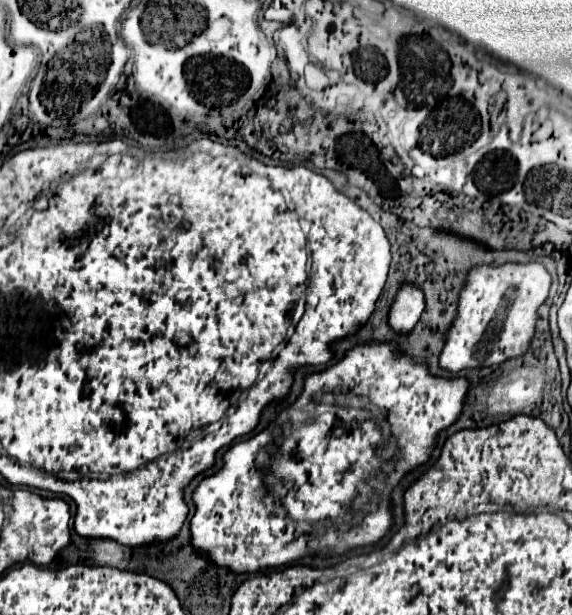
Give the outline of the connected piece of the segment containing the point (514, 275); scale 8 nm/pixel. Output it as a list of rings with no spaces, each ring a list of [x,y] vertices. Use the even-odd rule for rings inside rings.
[[[538,262],[474,268],[458,302],[458,318],[450,326],[450,334],[446,334],[440,366],[460,372],[464,368],[500,364],[524,354],[534,332],[536,310],[548,298],[550,282],[550,274]]]

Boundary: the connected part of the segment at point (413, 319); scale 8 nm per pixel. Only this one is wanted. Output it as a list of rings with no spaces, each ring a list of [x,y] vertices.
[[[402,286],[396,304],[390,308],[390,326],[396,332],[410,332],[422,314],[422,306],[422,290],[414,290],[414,286]]]

